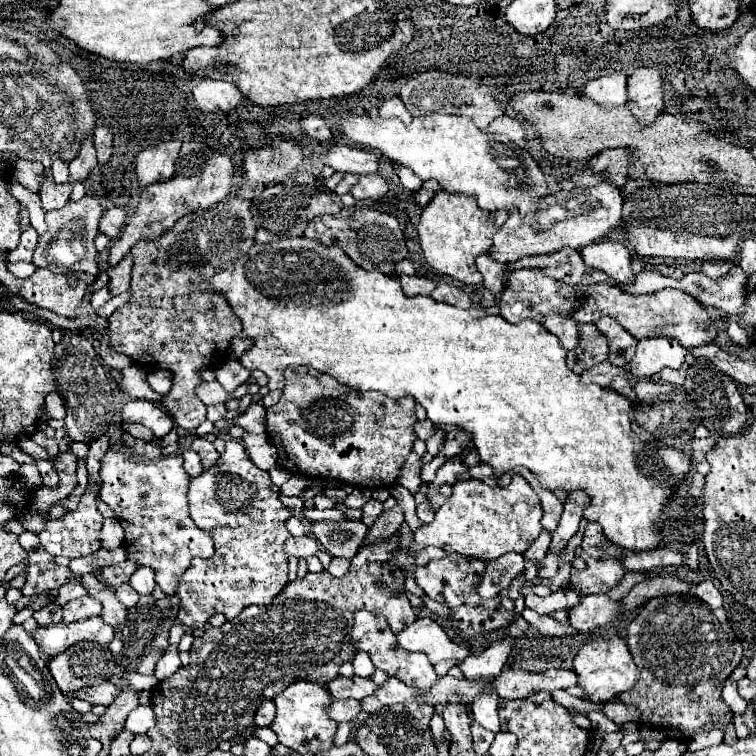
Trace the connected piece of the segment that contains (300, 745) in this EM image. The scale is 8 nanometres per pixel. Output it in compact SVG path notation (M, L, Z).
M299 680L287 686L279 696L273 698L277 706L277 716L271 724L271 730L277 734L279 742L291 748L297 754L319 754L333 748L333 738L337 732L337 722L327 718L327 706L331 706L335 698L327 690L327 686L319 686L319 682Z

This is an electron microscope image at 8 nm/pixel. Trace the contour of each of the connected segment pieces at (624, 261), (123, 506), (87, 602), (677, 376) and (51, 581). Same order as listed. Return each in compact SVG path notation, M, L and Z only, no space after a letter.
M605 240L605 244L599 242L595 246L585 246L579 252L587 266L603 270L621 284L631 284L635 280L631 270L631 254L621 242Z
M109 448L105 456L101 458L101 492L99 498L111 506L115 512L119 524L125 530L125 550L127 558L137 562L139 566L151 566L155 570L155 582L157 586L167 594L173 596L177 592L177 586L181 582L181 576L191 566L193 558L211 558L213 554L213 540L211 536L203 534L195 522L189 516L187 506L187 486L189 486L189 474L183 470L183 458L181 456L165 456L159 460L137 460L133 456L127 456L127 452Z
M81 596L63 606L63 622L79 622L89 616L101 614L101 610L103 610L103 606L99 606L99 602L95 602L95 598Z
M683 364L679 370L664 368L660 371L661 379L668 383L682 386L685 382L687 368L687 364Z
M23 532L19 536L21 546L29 554L29 570L27 570L27 582L23 586L23 596L39 596L47 594L49 590L55 590L63 586L71 579L69 567L57 566L55 556L47 554L43 546L39 546L39 538L33 532Z

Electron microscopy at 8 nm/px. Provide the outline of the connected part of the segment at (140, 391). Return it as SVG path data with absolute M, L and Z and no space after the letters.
M135 364L121 370L121 390L133 398L133 400L151 400L161 402L161 394L153 392L153 388L147 382L147 372Z

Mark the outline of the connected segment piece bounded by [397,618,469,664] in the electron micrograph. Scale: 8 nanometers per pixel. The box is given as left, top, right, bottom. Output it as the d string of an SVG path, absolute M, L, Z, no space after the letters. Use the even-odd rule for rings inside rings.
M417 618L411 626L397 632L397 642L407 652L423 652L437 664L441 660L463 660L469 656L467 644L455 644L431 618Z

